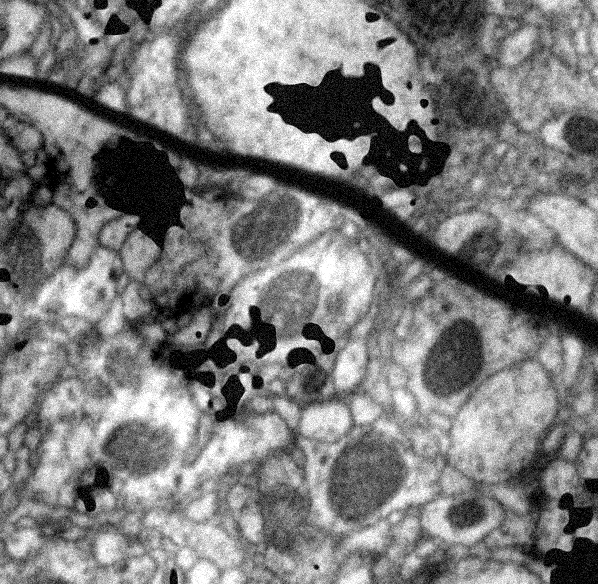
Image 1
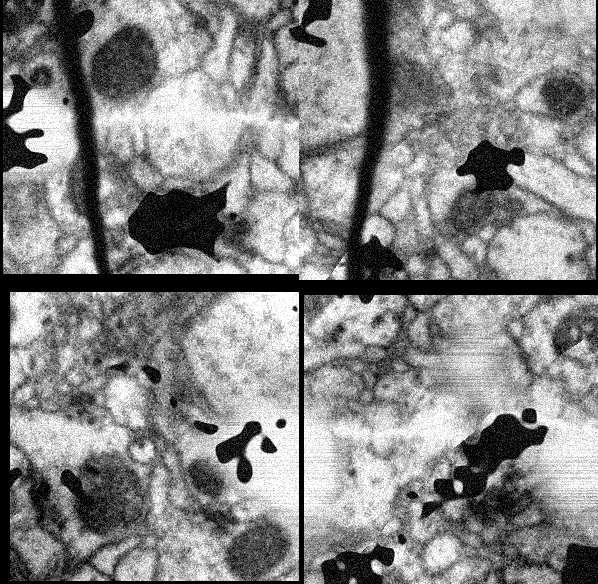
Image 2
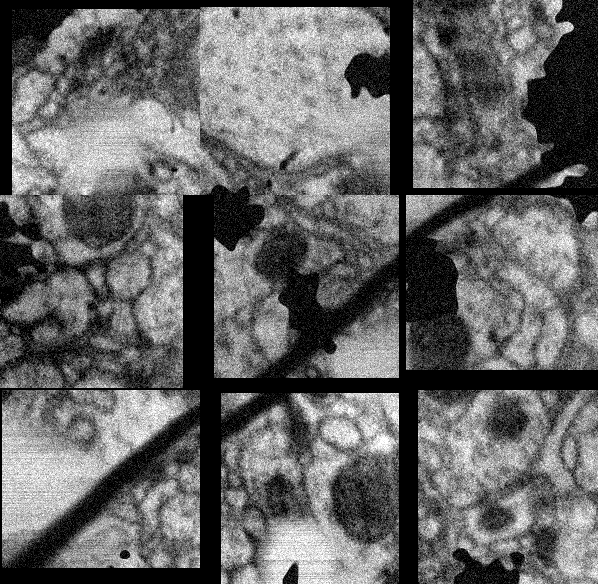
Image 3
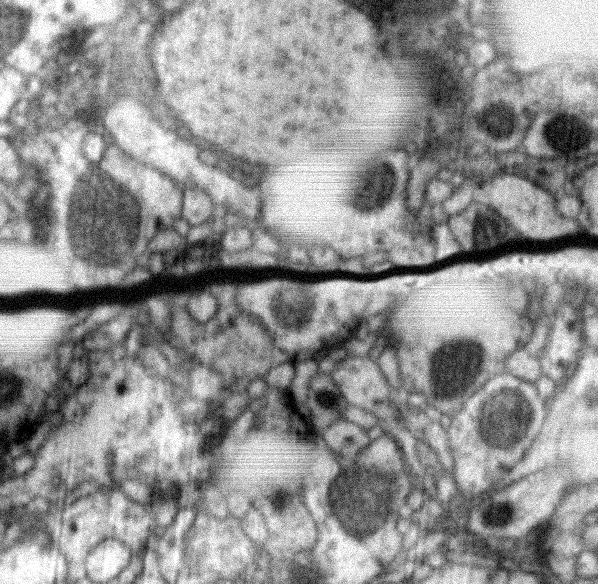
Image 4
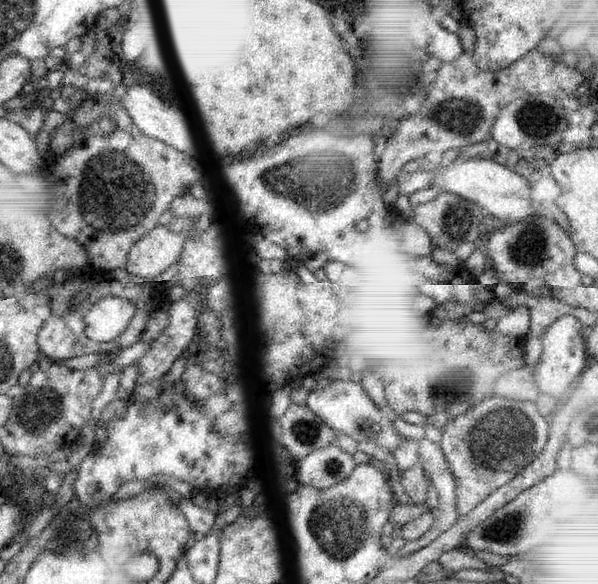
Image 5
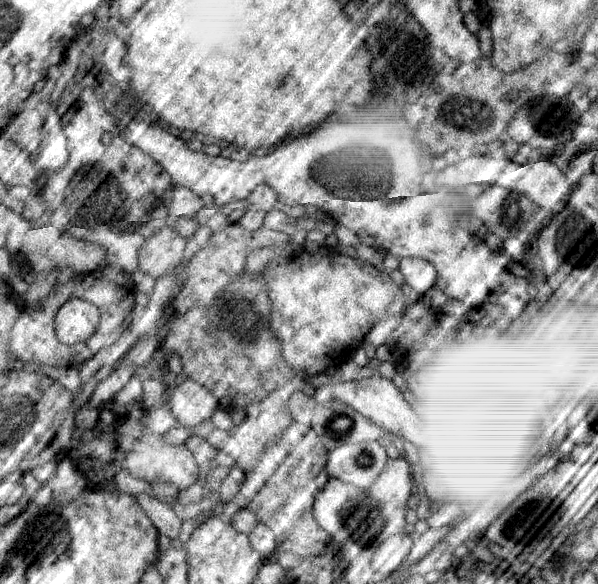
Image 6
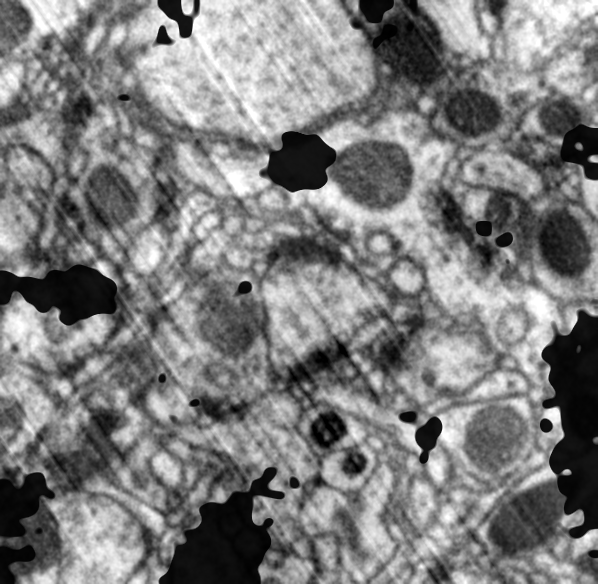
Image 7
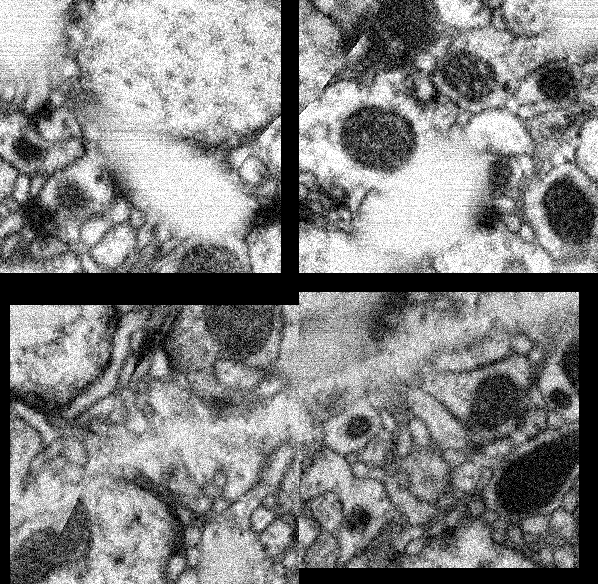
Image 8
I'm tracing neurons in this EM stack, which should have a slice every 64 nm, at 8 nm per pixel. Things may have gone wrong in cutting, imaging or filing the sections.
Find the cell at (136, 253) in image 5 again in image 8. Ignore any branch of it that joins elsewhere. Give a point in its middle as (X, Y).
(118, 242)

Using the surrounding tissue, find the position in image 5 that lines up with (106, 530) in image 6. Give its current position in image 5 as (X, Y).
(138, 525)

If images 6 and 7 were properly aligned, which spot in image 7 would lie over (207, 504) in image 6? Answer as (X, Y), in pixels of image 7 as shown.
(193, 506)

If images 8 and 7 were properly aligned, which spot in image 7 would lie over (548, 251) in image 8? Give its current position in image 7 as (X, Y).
(546, 285)

